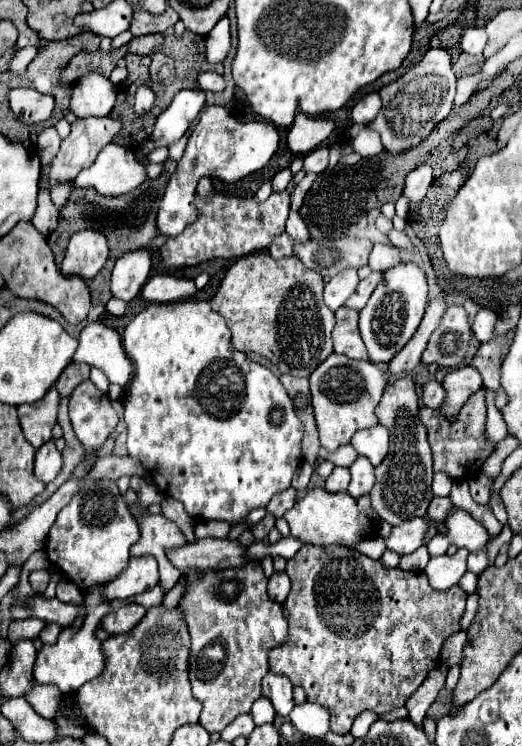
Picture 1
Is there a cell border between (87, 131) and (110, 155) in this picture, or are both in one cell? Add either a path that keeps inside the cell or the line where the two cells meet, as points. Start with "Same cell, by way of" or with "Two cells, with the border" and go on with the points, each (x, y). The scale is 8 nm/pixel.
Two cells, with the border (74, 183), (76, 177), (79, 175), (79, 172), (93, 164), (95, 158), (97, 158), (97, 154), (107, 144), (113, 143)

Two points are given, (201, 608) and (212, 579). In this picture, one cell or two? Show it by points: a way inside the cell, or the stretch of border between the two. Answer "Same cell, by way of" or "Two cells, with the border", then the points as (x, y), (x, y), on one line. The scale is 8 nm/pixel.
Same cell, by way of (204, 594)

